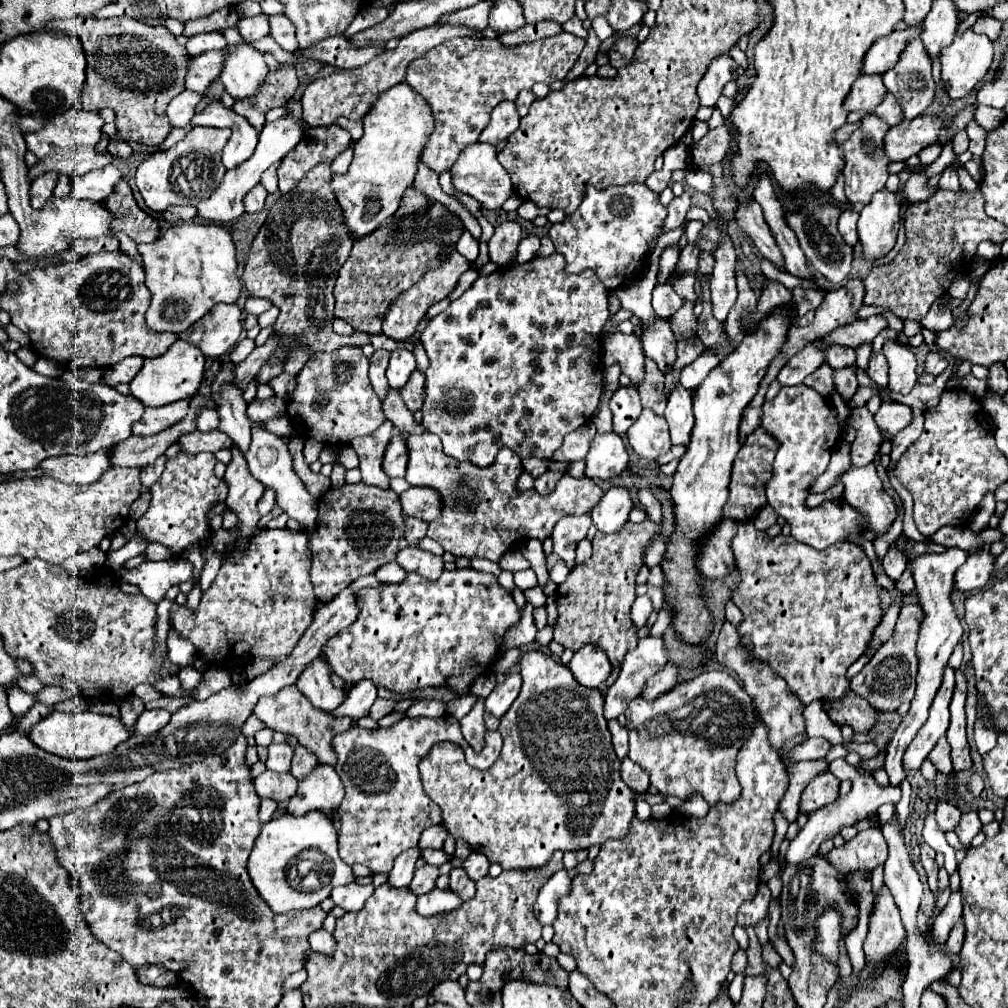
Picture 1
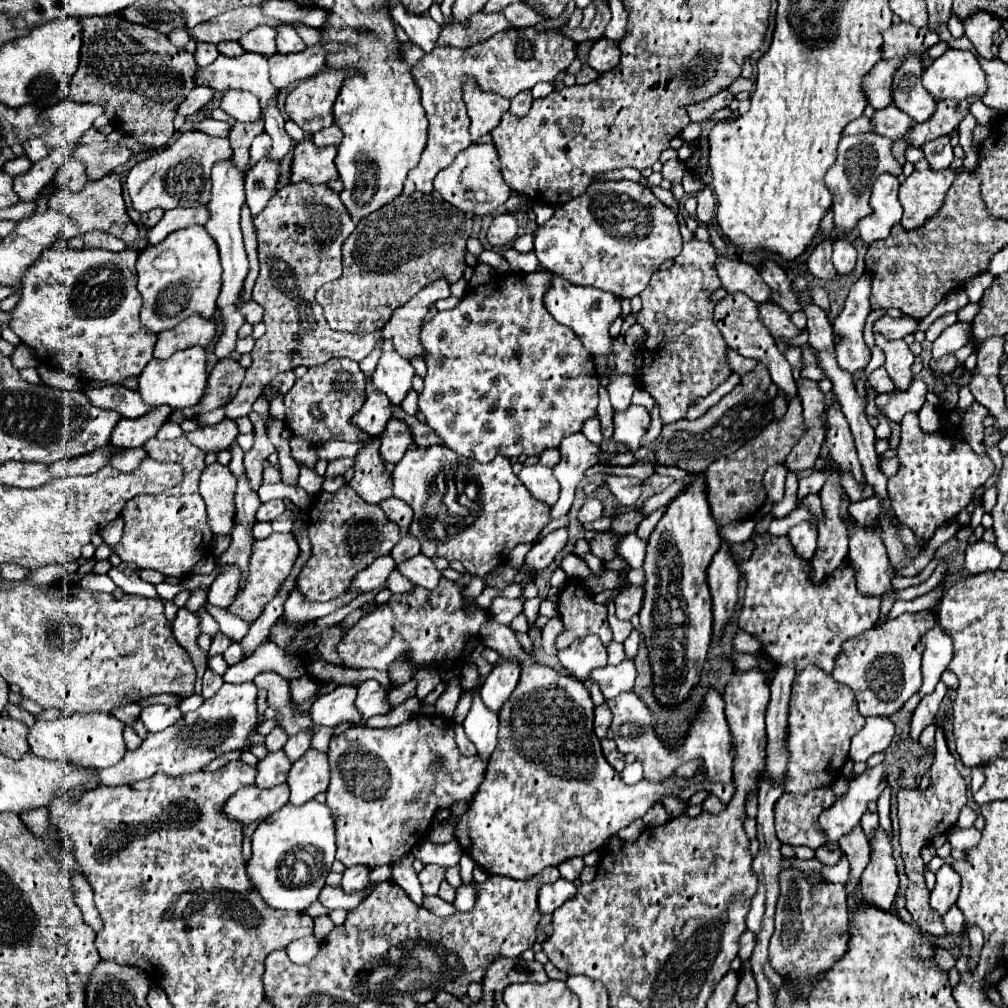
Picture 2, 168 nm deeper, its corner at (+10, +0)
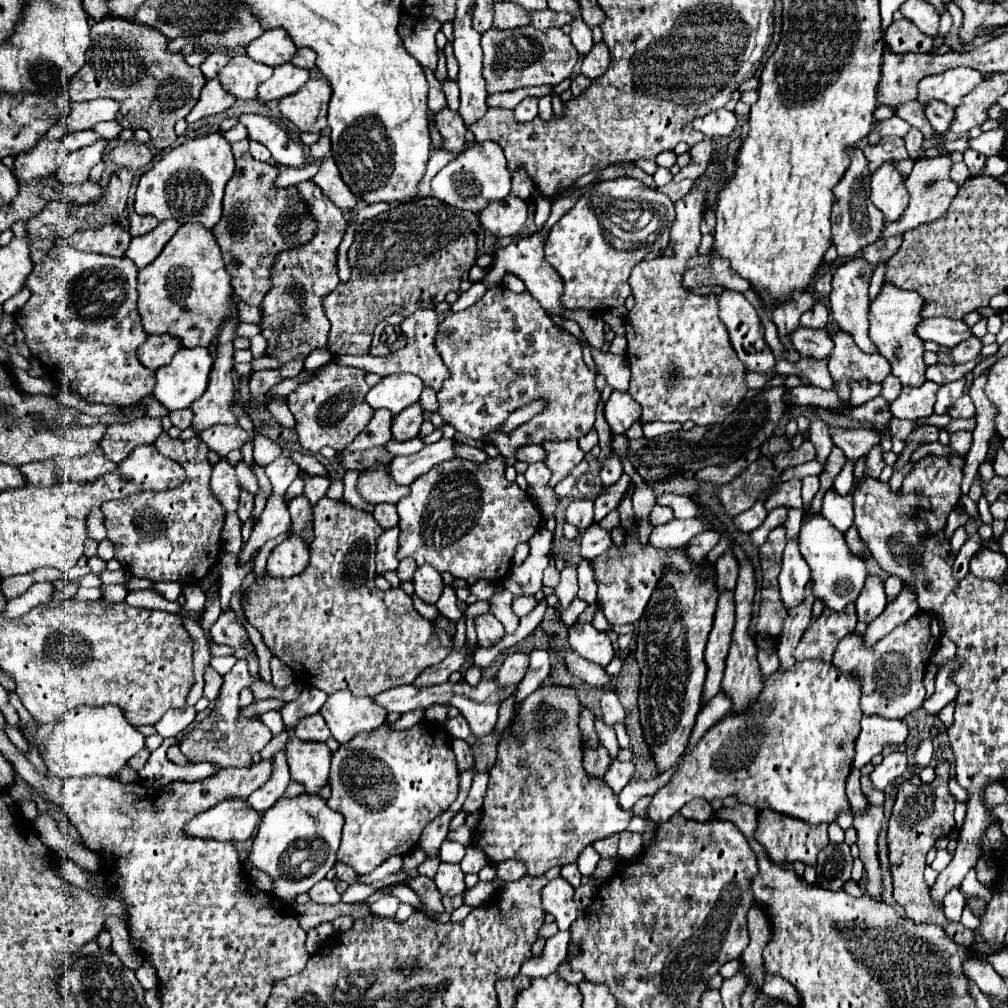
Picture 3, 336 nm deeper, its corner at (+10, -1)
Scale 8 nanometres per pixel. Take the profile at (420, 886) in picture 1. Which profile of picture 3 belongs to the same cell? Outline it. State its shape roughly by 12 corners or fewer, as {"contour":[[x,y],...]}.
{"contour":[[440,863],[434,881],[446,897],[466,891],[460,865]]}

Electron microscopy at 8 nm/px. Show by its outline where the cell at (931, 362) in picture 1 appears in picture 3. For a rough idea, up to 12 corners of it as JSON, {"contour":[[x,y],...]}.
{"contour":[[978,337],[950,349],[954,363],[968,363],[980,355]]}

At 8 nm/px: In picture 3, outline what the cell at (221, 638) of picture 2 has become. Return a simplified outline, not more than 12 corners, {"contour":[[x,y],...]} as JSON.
{"contour":[[226,609],[210,629],[212,639],[234,649],[236,657],[258,659],[256,649]]}

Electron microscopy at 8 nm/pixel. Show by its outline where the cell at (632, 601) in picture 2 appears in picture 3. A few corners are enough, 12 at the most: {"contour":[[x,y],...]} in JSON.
{"contour":[[710,529],[684,549],[624,549],[594,559],[612,625],[636,623],[662,567],[690,569],[720,541]]}

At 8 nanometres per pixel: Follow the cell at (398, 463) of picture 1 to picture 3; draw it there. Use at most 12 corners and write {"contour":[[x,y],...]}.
{"contour":[[406,407],[392,419],[392,439],[418,437],[422,407]]}

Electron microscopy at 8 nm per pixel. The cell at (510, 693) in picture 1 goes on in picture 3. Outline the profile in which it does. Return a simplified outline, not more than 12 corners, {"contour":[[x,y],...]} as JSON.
{"contour":[[526,653],[508,655],[494,681],[498,687],[520,683],[528,671]]}

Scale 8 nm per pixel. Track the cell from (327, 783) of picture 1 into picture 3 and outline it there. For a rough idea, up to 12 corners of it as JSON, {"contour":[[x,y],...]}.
{"contour":[[288,743],[292,781],[316,795],[328,783],[326,743]]}

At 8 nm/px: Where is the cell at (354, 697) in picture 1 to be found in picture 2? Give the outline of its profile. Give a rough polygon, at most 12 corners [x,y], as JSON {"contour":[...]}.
{"contour":[[376,680],[360,684],[356,708],[364,720],[388,714],[390,688]]}

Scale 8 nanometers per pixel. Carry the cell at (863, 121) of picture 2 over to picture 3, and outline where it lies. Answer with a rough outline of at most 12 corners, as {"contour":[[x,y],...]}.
{"contour":[[898,115],[874,121],[880,135],[902,137],[910,125]]}

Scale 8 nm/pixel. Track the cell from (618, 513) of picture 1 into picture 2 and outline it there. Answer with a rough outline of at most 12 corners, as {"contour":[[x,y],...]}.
{"contour":[[596,498],[584,502],[578,510],[582,524],[594,522],[602,516],[602,502]]}

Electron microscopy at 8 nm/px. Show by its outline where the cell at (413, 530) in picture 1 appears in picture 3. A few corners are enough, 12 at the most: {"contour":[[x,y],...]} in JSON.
{"contour":[[412,557],[400,561],[396,575],[404,579],[412,579],[416,571]]}

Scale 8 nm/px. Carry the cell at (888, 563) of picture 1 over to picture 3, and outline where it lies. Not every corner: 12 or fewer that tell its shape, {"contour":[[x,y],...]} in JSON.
{"contour":[[868,575],[856,599],[860,621],[886,607],[884,581]]}

